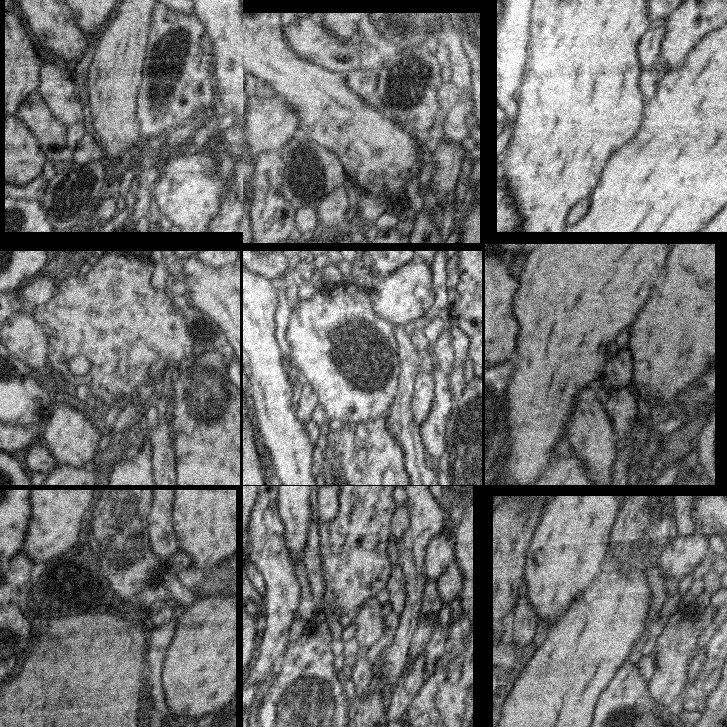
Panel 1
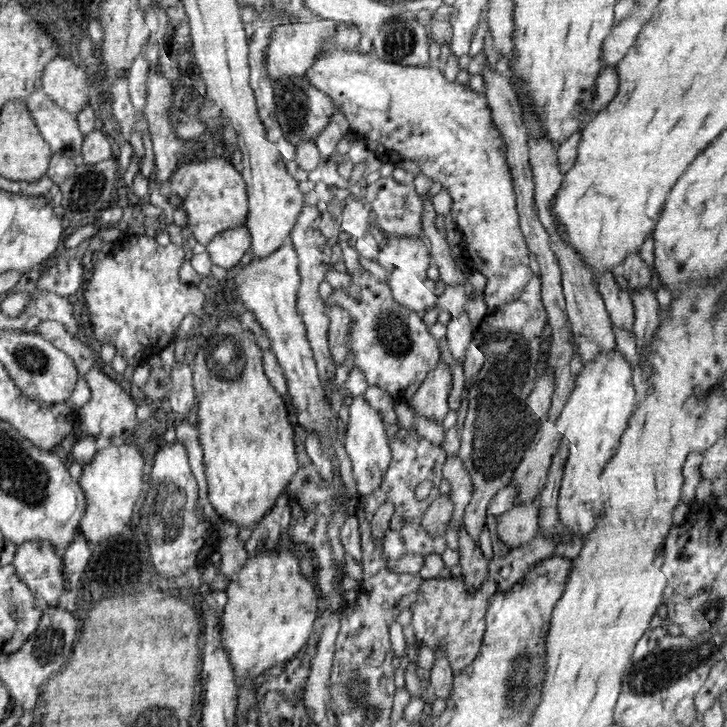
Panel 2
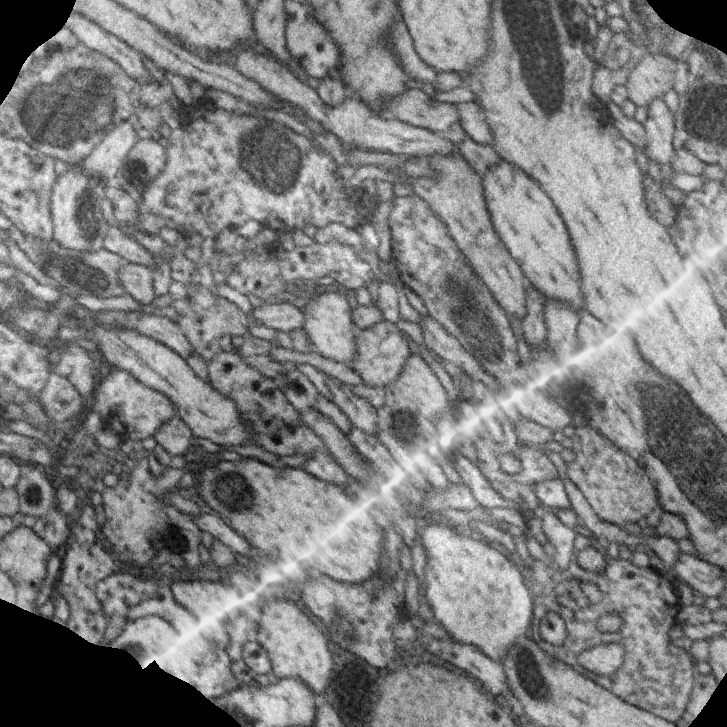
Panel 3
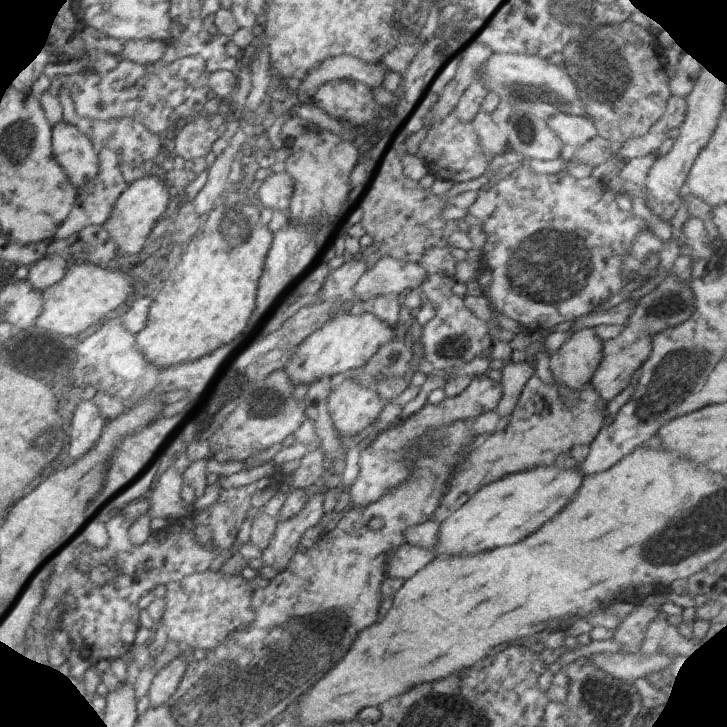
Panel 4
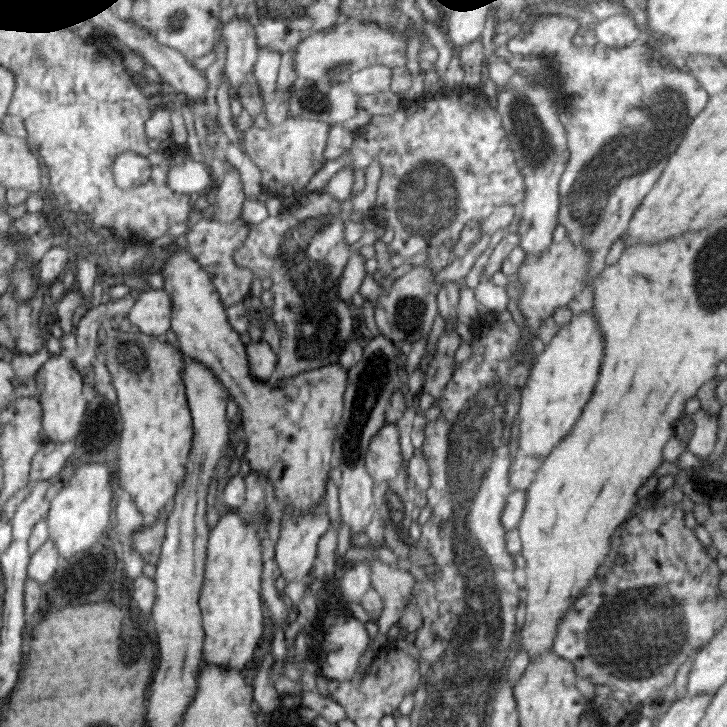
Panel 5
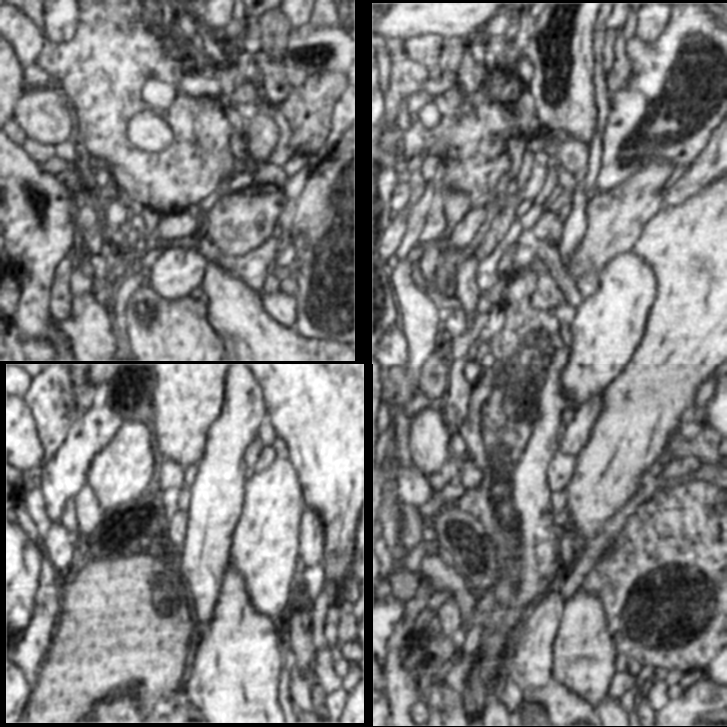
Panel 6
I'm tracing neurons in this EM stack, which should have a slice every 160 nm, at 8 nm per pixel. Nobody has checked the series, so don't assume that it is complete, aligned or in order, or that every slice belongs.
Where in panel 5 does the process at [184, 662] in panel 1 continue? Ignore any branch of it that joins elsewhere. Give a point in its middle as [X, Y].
[230, 597]

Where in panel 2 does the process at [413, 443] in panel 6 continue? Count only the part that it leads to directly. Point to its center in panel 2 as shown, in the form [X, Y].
[393, 347]

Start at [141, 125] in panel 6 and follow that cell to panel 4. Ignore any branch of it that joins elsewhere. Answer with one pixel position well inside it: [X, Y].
[348, 67]

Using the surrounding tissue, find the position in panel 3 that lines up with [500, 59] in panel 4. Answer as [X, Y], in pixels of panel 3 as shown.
[60, 203]

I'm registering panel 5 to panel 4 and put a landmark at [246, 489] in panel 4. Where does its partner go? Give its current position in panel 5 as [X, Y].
[337, 565]

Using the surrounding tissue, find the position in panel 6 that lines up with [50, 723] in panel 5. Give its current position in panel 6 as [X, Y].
[78, 684]

